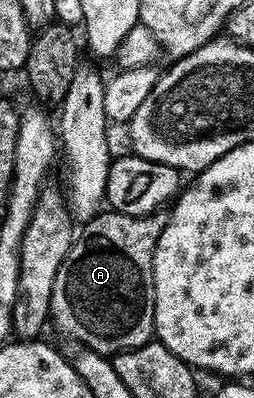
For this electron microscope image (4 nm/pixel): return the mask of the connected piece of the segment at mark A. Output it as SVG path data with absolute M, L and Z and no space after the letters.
M101 211L91 220L84 222L82 231L67 251L63 263L59 267L59 275L55 275L55 287L49 300L49 316L51 325L78 346L96 353L116 355L143 347L154 340L153 327L153 256L159 243L159 235L163 235L167 217L158 211L146 217L132 217L112 211Z

